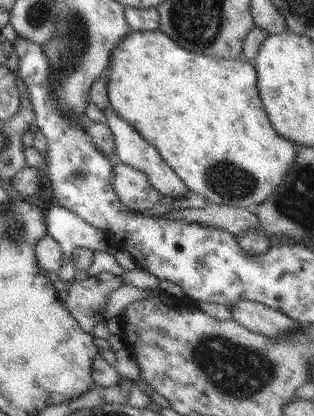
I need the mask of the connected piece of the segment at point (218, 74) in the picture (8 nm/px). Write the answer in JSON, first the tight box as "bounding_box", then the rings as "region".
{"bounding_box":[107,28,297,209],"region":[[[159,28],[155,31],[136,32],[132,31],[130,35],[124,38],[114,48],[109,58],[109,75],[107,82],[107,91],[110,106],[140,133],[140,136],[149,142],[162,155],[162,158],[174,169],[174,172],[184,181],[184,184],[195,192],[206,202],[216,203],[217,205],[240,207],[245,209],[255,209],[257,205],[266,200],[274,189],[282,182],[286,173],[290,170],[297,153],[296,144],[282,138],[268,120],[263,102],[261,101],[257,87],[257,72],[253,63],[238,59],[221,59],[210,55],[201,55],[194,51],[188,52],[181,46],[168,38]]]}

